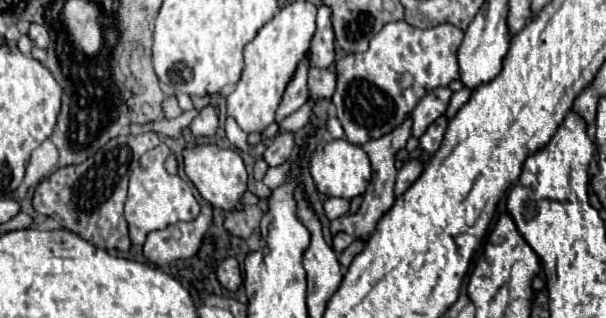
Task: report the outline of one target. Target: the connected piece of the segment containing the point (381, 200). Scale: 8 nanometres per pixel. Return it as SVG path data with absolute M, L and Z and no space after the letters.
M407 119L403 125L399 125L395 131L383 135L381 139L377 141L367 141L363 145L363 151L369 155L371 159L371 169L373 169L373 175L371 175L371 183L363 195L363 203L361 207L357 209L357 213L353 215L345 215L345 217L339 217L339 219L333 220L330 224L331 235L334 236L338 232L349 233L353 235L355 239L361 239L361 241L367 241L371 237L371 233L375 231L379 219L391 209L391 205L395 203L395 195L393 195L393 187L395 187L395 177L397 177L397 169L395 169L395 153L399 149L405 147L407 139L411 135L411 119Z

